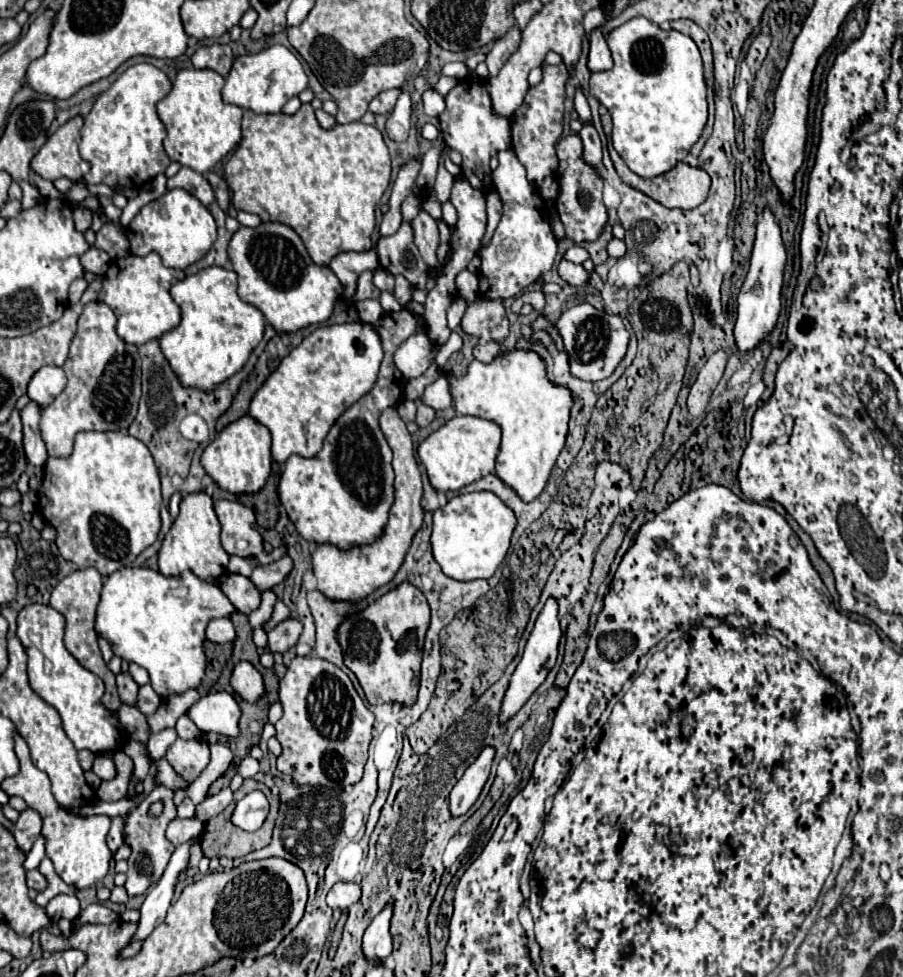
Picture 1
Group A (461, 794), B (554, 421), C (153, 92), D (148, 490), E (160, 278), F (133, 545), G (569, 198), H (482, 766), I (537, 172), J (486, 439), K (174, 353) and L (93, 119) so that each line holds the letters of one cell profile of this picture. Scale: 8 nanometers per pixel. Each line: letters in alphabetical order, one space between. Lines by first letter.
A H
B
C L
D F
E
G
I
J
K

